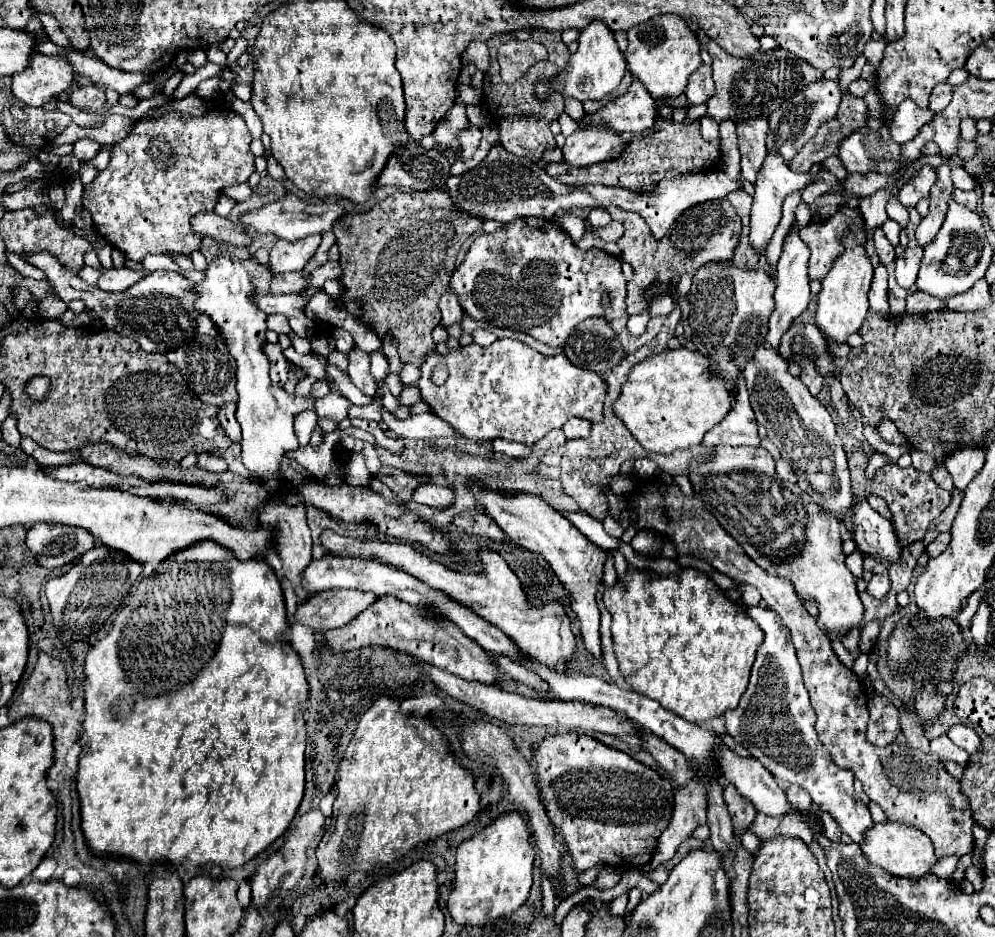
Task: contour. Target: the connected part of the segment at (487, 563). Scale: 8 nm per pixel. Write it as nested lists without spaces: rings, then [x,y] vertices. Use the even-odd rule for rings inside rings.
[[[325,530],[321,534],[321,542],[325,548],[337,556],[361,556],[363,560],[373,558],[379,562],[389,562],[401,570],[411,572],[417,580],[423,580],[425,584],[431,584],[431,588],[439,588],[441,592],[447,592],[449,596],[455,596],[461,604],[467,604],[473,612],[479,612],[485,620],[491,620],[497,628],[507,632],[511,640],[517,640],[519,648],[525,652],[531,652],[535,660],[541,664],[565,664],[571,660],[575,652],[575,636],[571,632],[571,622],[563,610],[561,604],[547,604],[543,608],[531,608],[525,600],[525,592],[521,588],[519,578],[513,574],[513,570],[507,566],[507,562],[497,554],[483,550],[479,552],[481,558],[481,572],[467,572],[465,568],[461,570],[449,570],[447,566],[431,560],[429,556],[421,554],[409,544],[385,544],[381,540],[351,540],[345,536],[337,536],[331,530]]]

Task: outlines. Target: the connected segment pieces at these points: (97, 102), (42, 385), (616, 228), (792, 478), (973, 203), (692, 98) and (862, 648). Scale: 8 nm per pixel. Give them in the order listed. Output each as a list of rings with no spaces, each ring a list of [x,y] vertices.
[[[79,86],[73,92],[69,92],[69,100],[79,110],[91,110],[99,112],[105,104],[105,90],[101,86]]]
[[[36,376],[26,384],[25,393],[39,401],[46,398],[47,388],[49,388],[49,379],[44,376]]]
[[[613,222],[605,228],[601,228],[601,238],[605,242],[617,242],[621,236],[623,236],[623,224],[621,222]]]
[[[777,460],[777,476],[781,478],[781,480],[787,480],[787,482],[797,482],[797,476],[795,476],[795,472],[791,470],[791,466],[785,462],[785,460]]]
[[[955,190],[955,192],[953,192],[953,198],[955,198],[955,202],[959,202],[959,204],[971,208],[971,210],[977,210],[977,206],[979,206],[979,198],[977,198],[975,190],[969,190],[969,192],[965,192],[965,190]]]
[[[703,64],[695,76],[691,76],[685,89],[685,96],[691,104],[705,104],[715,94],[715,84],[711,78],[711,66]]]
[[[875,620],[871,624],[865,624],[859,638],[859,652],[871,652],[877,642],[877,636],[879,636],[879,622]]]

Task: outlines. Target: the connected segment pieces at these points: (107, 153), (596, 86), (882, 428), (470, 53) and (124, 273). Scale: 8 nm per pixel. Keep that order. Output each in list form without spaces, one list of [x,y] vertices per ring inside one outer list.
[[[105,144],[103,146],[103,152],[99,154],[99,156],[95,156],[93,160],[89,160],[89,164],[91,166],[95,166],[95,168],[99,168],[99,170],[105,170],[107,166],[109,166],[109,158],[111,158],[111,148],[113,148],[115,144]]]
[[[595,18],[581,30],[577,42],[579,42],[579,48],[575,54],[571,54],[565,70],[561,70],[555,78],[543,80],[535,86],[535,98],[537,100],[543,102],[551,88],[557,90],[563,98],[569,96],[569,98],[575,98],[579,102],[601,100],[603,96],[611,94],[619,86],[619,82],[625,74],[625,60],[623,60],[623,54],[617,46],[615,38],[613,38],[613,30],[607,28],[605,22]]]
[[[883,420],[883,424],[877,426],[877,432],[883,436],[885,442],[889,444],[897,444],[897,446],[907,446],[907,442],[903,440],[903,436],[899,436],[899,430],[895,428],[895,424],[891,424],[891,420]]]
[[[471,42],[461,58],[465,64],[475,64],[481,72],[487,72],[489,68],[489,50],[485,42]]]
[[[113,268],[113,270],[103,270],[99,280],[97,280],[97,288],[103,292],[123,292],[125,288],[129,288],[131,284],[135,284],[139,278],[143,278],[143,274],[139,272],[131,272],[127,268]]]

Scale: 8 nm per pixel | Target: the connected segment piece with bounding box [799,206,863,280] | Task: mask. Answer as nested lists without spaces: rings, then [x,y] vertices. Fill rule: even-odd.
[[[843,206],[835,216],[821,222],[809,222],[805,228],[799,228],[803,242],[811,250],[811,258],[809,258],[811,280],[823,280],[823,276],[827,276],[837,254],[843,252],[841,238],[845,230],[861,228],[861,226],[863,222],[859,210],[851,206]]]

